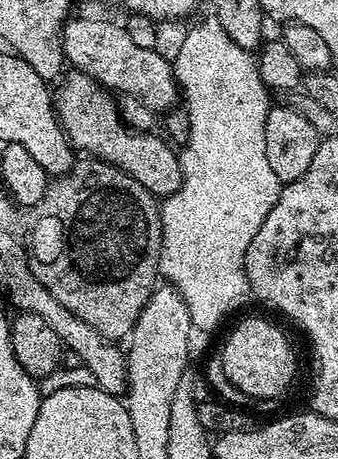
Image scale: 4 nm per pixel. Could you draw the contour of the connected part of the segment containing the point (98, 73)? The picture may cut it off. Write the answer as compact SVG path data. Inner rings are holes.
M77 17L68 20L63 26L63 55L70 64L71 61L75 64L72 66L77 67L78 72L88 73L108 91L136 97L154 111L176 108L181 90L175 79L172 62L168 58L166 61L158 48L145 50L133 43L132 36L127 34L122 24L98 21L95 17Z

